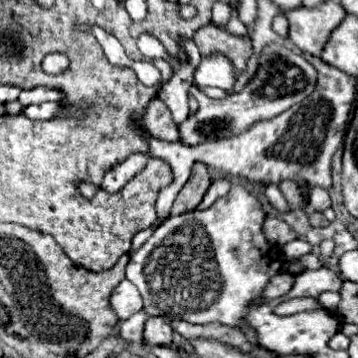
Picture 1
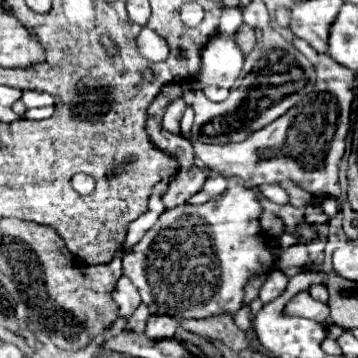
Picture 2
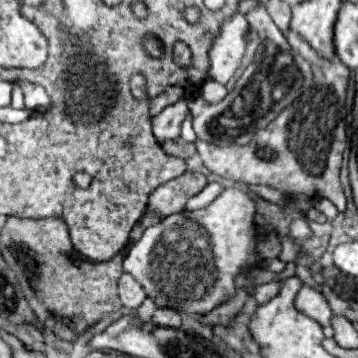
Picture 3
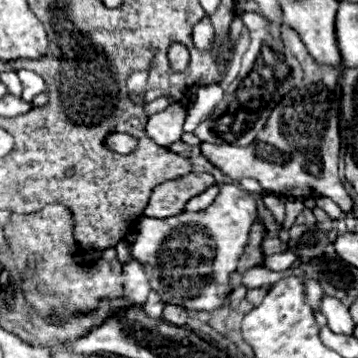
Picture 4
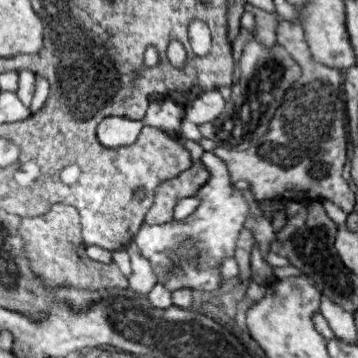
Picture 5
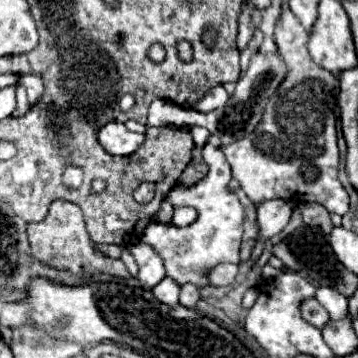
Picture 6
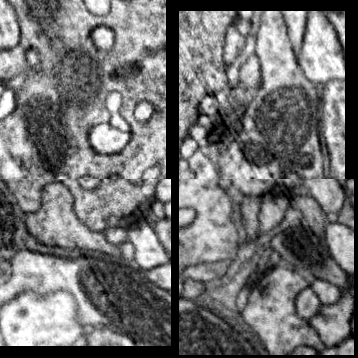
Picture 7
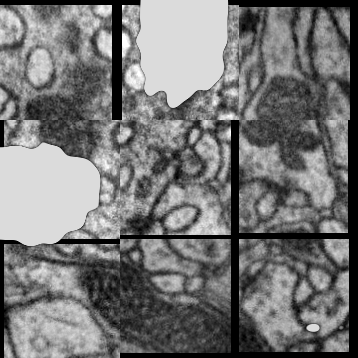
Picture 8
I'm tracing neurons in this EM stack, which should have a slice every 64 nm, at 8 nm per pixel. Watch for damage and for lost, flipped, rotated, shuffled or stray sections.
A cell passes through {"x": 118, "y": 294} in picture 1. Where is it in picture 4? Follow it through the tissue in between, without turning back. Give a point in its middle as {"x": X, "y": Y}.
{"x": 137, "y": 285}

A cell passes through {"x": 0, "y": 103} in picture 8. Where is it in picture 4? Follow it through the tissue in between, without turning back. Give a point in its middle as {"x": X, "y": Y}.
{"x": 12, "y": 105}

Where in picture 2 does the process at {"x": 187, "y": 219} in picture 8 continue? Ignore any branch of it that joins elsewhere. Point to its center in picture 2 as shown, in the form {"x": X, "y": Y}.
{"x": 215, "y": 187}

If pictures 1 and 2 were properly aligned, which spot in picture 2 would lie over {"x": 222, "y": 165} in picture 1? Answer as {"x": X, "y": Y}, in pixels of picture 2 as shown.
{"x": 217, "y": 162}

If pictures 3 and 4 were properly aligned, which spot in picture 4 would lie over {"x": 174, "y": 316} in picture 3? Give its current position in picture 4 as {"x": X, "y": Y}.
{"x": 174, "y": 322}

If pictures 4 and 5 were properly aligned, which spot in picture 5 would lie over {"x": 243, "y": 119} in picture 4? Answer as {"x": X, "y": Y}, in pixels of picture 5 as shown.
{"x": 248, "y": 125}

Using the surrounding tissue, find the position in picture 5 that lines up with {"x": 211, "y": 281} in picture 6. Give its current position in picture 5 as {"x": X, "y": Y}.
{"x": 211, "y": 273}

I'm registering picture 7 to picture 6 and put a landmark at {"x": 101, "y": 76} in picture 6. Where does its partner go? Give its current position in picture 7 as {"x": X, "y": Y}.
{"x": 87, "y": 76}

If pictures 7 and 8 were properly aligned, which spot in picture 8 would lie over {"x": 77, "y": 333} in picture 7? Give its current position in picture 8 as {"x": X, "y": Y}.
{"x": 89, "y": 351}

